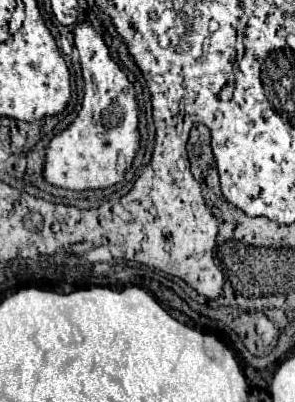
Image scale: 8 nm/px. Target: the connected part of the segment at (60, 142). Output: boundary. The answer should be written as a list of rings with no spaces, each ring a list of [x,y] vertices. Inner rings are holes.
[[[89,20],[77,22],[75,48],[79,50],[79,62],[85,80],[83,106],[73,124],[51,140],[45,156],[43,176],[49,184],[69,190],[109,188],[123,180],[135,154],[139,152],[141,136],[135,86],[111,58],[103,36]]]

